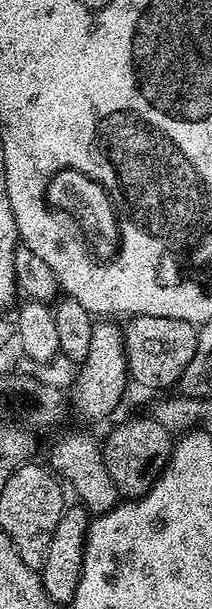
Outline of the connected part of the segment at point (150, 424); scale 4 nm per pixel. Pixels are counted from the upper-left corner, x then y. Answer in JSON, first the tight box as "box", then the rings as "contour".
{"box":[102,417,174,500],"contour":[[[145,417],[145,419],[128,419],[125,423],[118,424],[109,433],[108,440],[103,440],[102,454],[104,456],[104,464],[114,481],[114,485],[120,490],[120,494],[125,500],[140,498],[155,483],[156,478],[168,463],[168,457],[172,454],[174,435],[171,435],[164,427],[166,426],[163,422],[151,417]]]}

